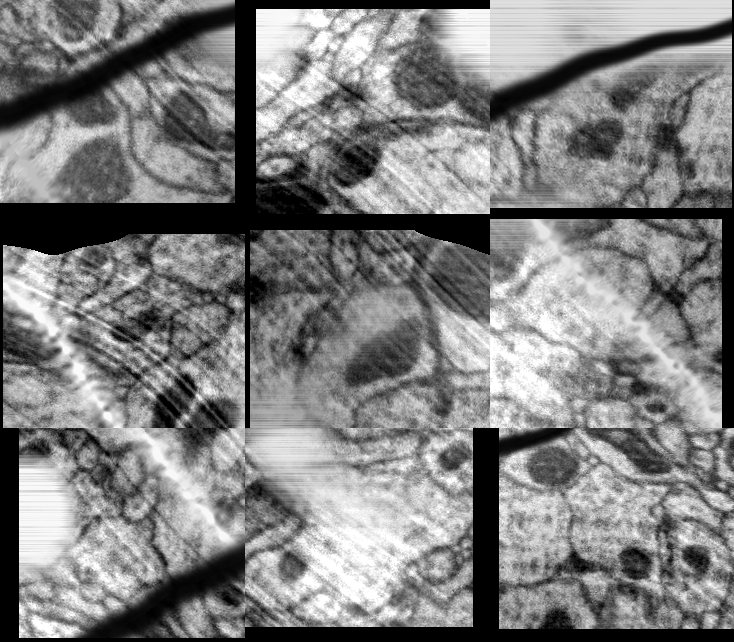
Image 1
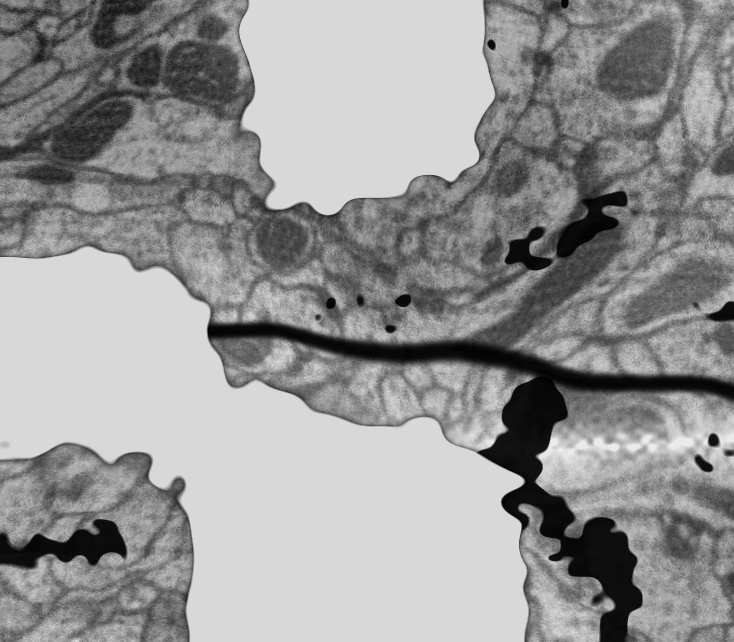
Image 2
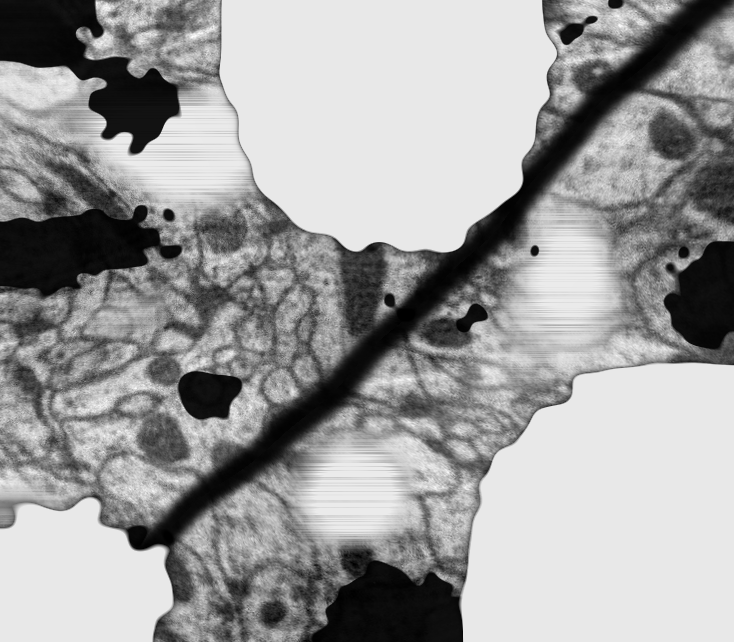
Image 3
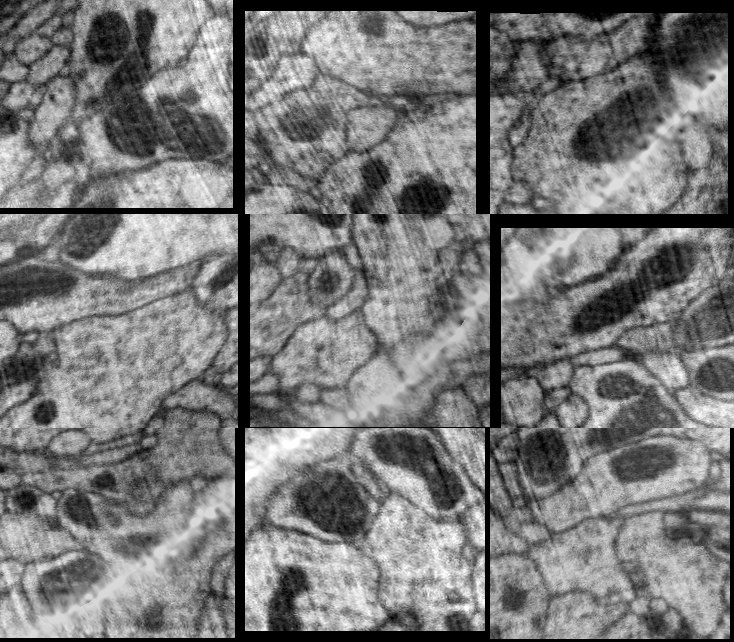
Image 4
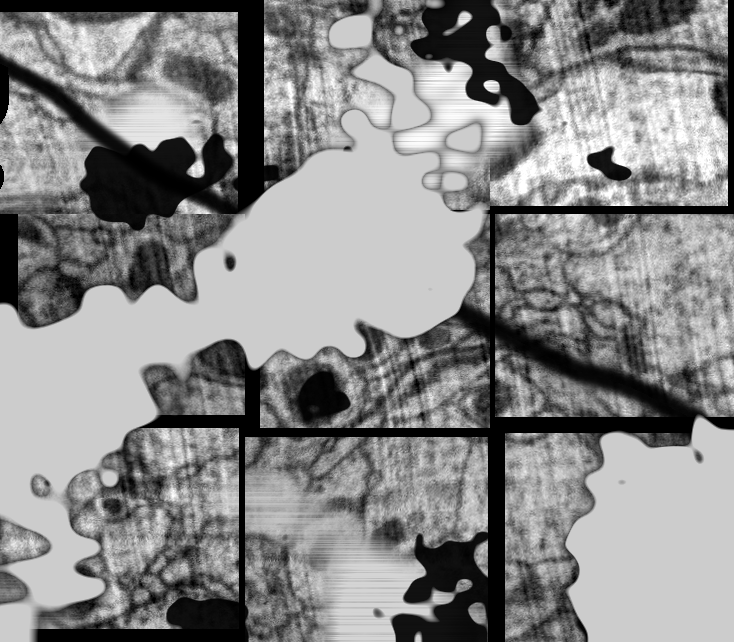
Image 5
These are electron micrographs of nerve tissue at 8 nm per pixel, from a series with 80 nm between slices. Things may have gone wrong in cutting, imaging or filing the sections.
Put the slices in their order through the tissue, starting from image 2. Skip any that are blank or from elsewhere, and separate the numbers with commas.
2, 4, 1, 5, 3

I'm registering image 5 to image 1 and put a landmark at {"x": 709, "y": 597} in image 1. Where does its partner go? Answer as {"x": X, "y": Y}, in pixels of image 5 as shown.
{"x": 306, "y": 581}

